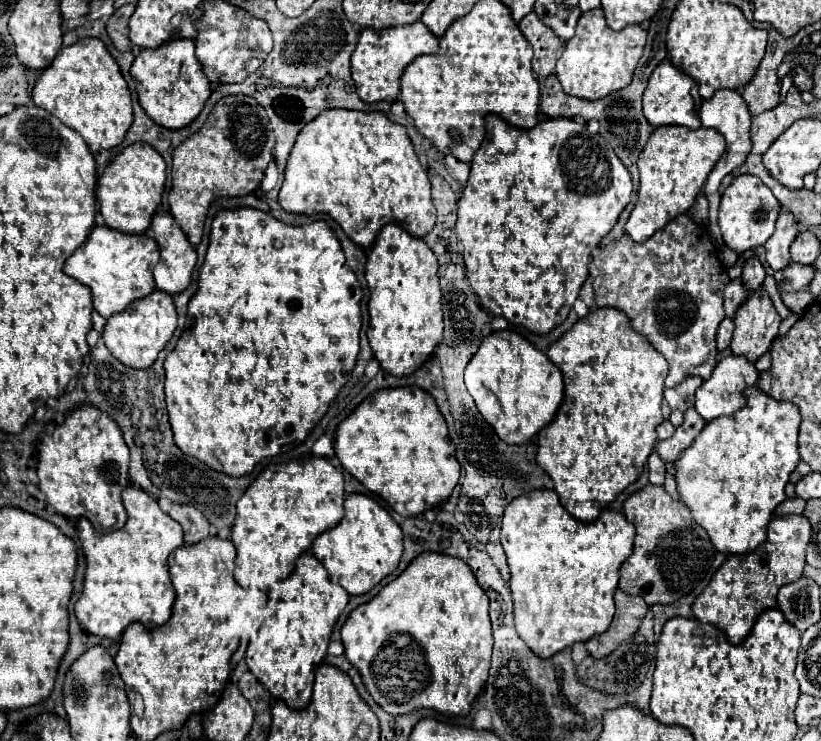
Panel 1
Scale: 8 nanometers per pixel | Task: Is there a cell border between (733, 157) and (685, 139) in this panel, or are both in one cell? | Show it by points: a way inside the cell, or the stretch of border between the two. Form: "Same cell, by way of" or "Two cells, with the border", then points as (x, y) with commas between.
Two cells, with the border (702, 126), (718, 131), (725, 138), (727, 144), (723, 156), (717, 161), (711, 173), (709, 173), (706, 185), (702, 190), (703, 193)

